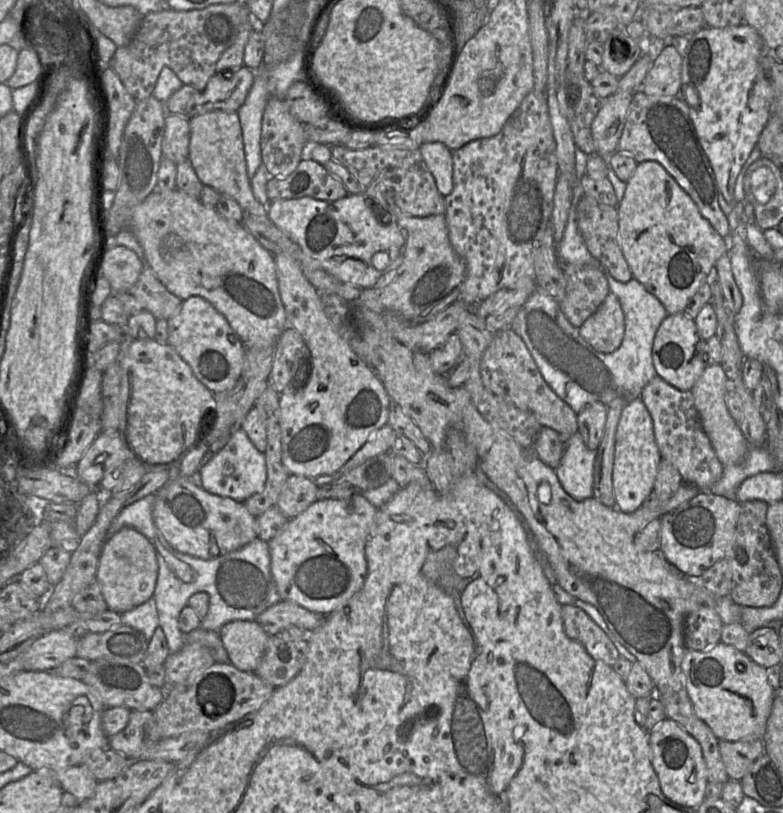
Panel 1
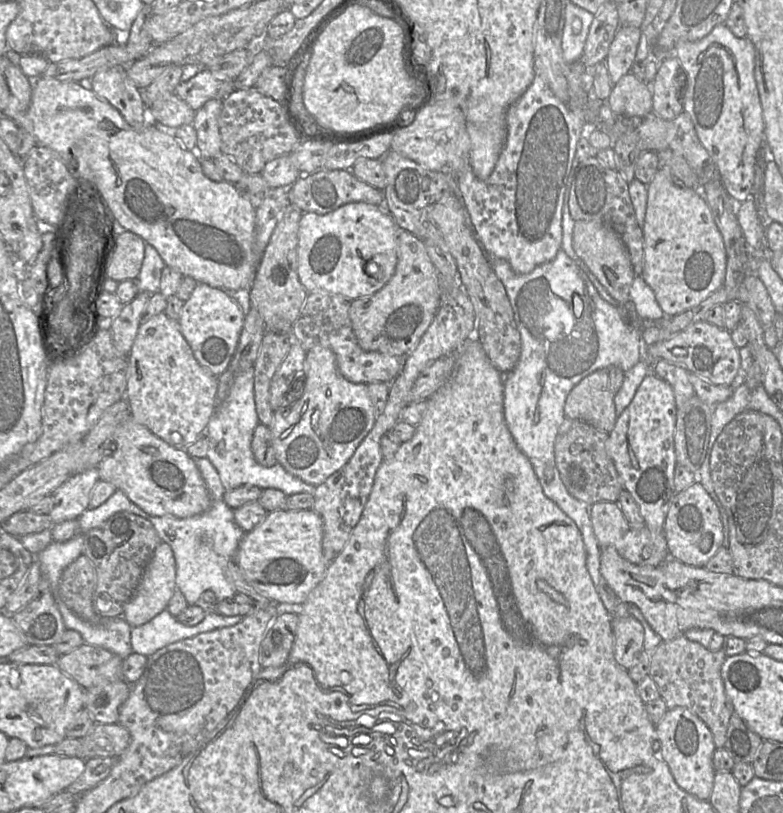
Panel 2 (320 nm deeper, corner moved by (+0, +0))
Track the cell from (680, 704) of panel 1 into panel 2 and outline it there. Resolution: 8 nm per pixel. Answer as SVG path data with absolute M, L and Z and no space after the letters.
M681 635L669 641L662 641L650 655L649 675L668 709L689 709L710 729L716 749L724 748L729 722L734 713L721 676L722 666L728 657L725 650L712 652L700 643L690 641L685 635Z

